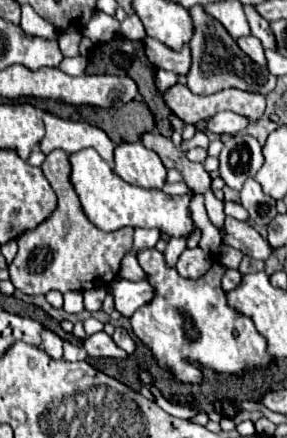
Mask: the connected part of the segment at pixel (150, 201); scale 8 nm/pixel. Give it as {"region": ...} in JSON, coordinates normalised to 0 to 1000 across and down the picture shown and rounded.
{"region":[[[289,340],[247,358],[247,418],[275,441],[296,491],[359,527],[408,527],[429,518],[512,518],[554,523],[582,541],[645,541],[659,546],[679,527],[679,509],[659,491],[659,450],[652,445],[582,445],[547,432],[498,432],[456,418],[436,418],[373,368],[331,340]]]}

